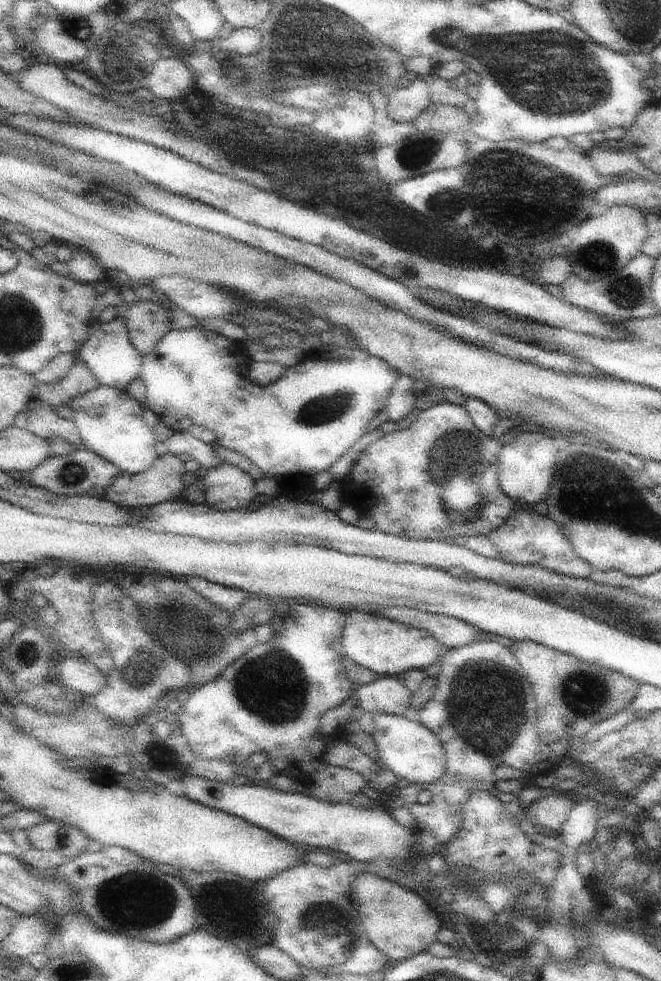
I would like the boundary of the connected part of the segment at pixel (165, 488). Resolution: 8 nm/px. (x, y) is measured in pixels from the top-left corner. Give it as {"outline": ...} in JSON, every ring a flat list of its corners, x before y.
{"outline":[[169,451,167,454,159,456,150,468,141,473,130,474,122,471,110,488,106,489,103,498,126,509,153,507,166,501,173,501,186,495,186,488,182,481,182,476,186,472,185,463,178,455]]}

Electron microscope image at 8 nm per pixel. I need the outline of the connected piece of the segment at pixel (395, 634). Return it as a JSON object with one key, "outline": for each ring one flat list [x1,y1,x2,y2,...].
{"outline":[[350,610,346,613,342,646,350,660,369,668,378,676,399,677,410,669,428,669,449,649,430,632,403,622,364,611]]}

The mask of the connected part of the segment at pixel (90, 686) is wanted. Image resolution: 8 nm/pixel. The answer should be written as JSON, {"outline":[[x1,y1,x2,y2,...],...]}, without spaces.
{"outline":[[64,654,64,660,56,664,66,686,96,696,108,684,109,674,103,673,86,657]]}

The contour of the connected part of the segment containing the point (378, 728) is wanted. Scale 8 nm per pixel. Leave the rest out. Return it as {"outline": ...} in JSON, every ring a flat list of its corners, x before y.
{"outline":[[380,713,373,716,372,738,379,750,380,763,392,770,400,780,432,784,446,770,447,756,438,740,420,721,411,721,404,715]]}

